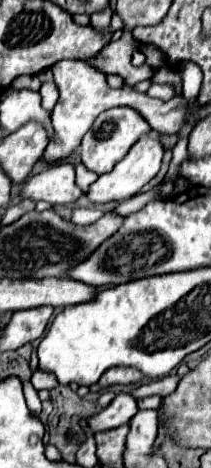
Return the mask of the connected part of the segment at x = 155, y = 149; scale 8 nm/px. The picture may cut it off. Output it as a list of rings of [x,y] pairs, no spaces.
[[[148,133],[148,135],[142,135],[134,147],[128,151],[128,155],[118,161],[114,165],[114,169],[110,173],[104,173],[102,177],[98,177],[92,185],[90,185],[90,191],[88,191],[88,199],[96,205],[104,205],[104,203],[112,203],[112,201],[126,201],[130,199],[132,195],[136,195],[158,171],[160,171],[160,163],[162,163],[162,155],[164,155],[164,147],[160,143],[160,133]]]

